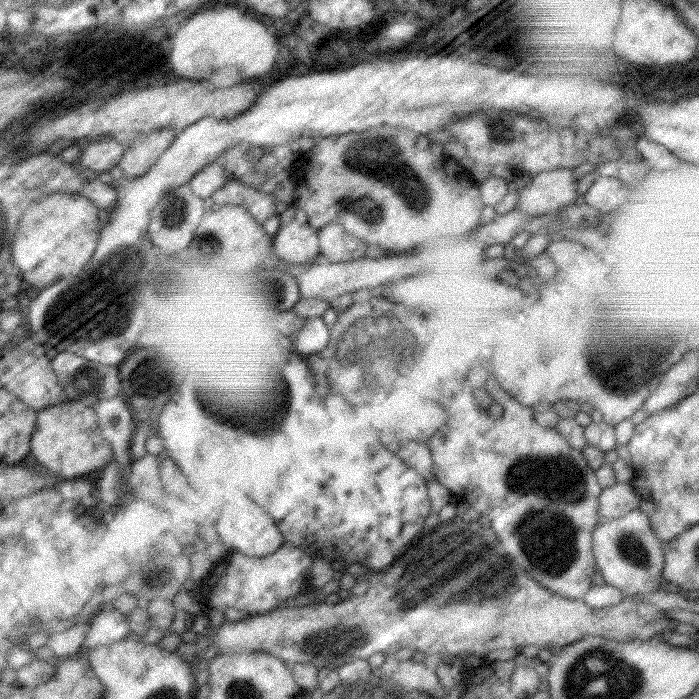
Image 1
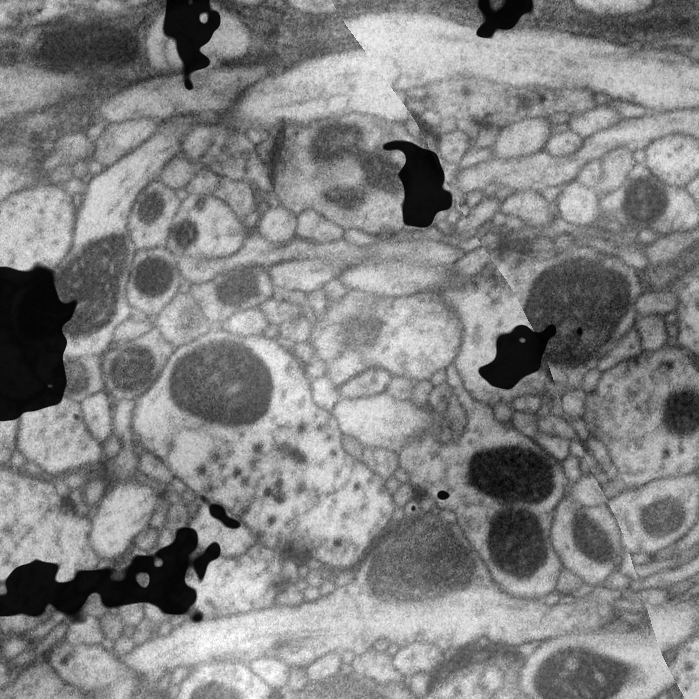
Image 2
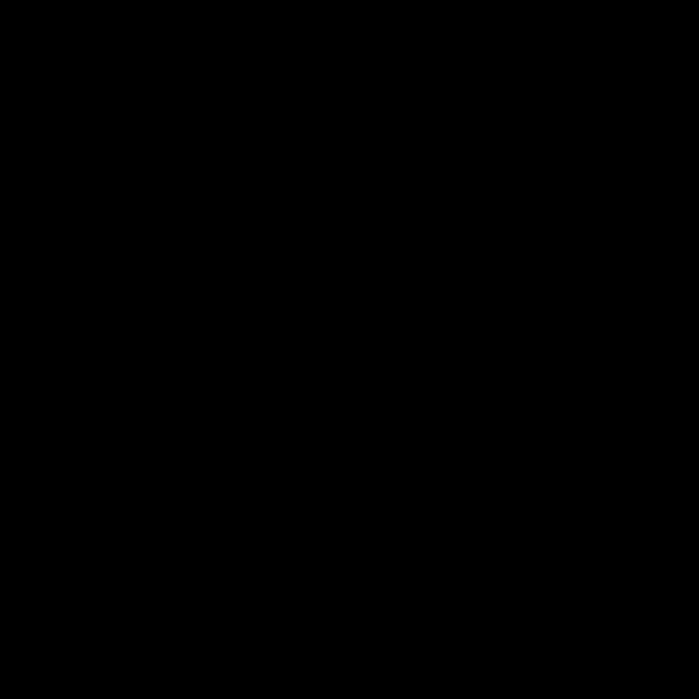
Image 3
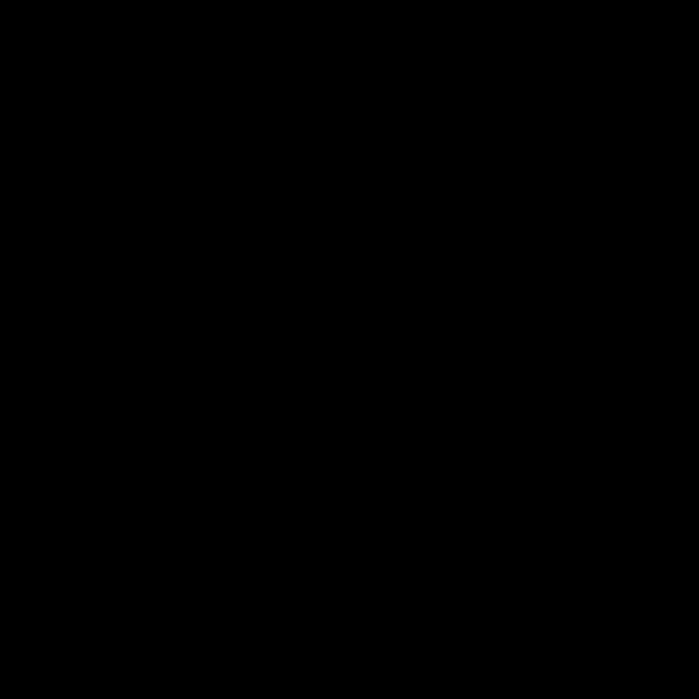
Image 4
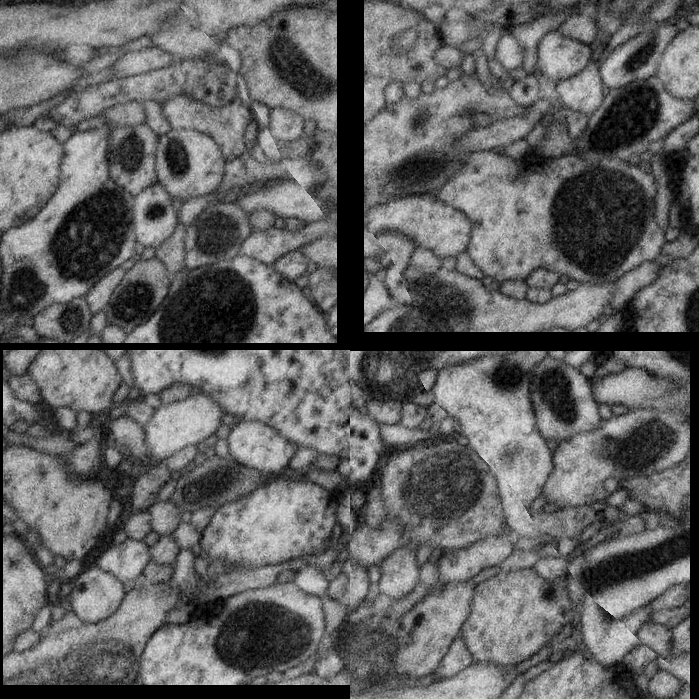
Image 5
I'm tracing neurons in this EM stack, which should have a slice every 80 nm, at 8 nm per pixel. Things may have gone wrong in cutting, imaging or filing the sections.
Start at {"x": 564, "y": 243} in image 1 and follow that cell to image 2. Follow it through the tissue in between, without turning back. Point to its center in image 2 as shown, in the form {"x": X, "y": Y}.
{"x": 528, "y": 205}

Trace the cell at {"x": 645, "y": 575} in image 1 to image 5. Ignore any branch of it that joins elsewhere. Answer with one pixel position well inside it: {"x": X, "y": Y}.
{"x": 561, "y": 398}

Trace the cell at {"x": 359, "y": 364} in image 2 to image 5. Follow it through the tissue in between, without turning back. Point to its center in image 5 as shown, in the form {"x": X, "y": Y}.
{"x": 426, "y": 221}

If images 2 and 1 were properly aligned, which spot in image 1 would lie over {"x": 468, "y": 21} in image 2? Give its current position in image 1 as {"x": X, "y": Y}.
{"x": 509, "y": 67}

